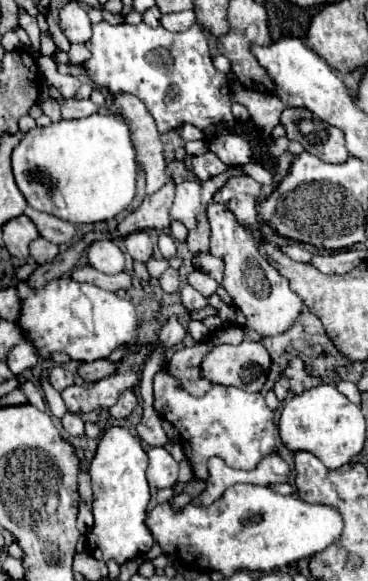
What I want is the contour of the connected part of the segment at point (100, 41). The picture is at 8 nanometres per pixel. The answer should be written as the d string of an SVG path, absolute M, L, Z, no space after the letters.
M103 20L93 24L93 36L87 48L91 58L83 64L85 76L109 94L129 92L141 98L147 110L151 110L161 134L185 122L197 128L207 128L217 122L235 124L227 76L215 68L199 24L193 24L185 32L169 32L163 26L151 28L145 22L137 26L127 22L111 26Z

